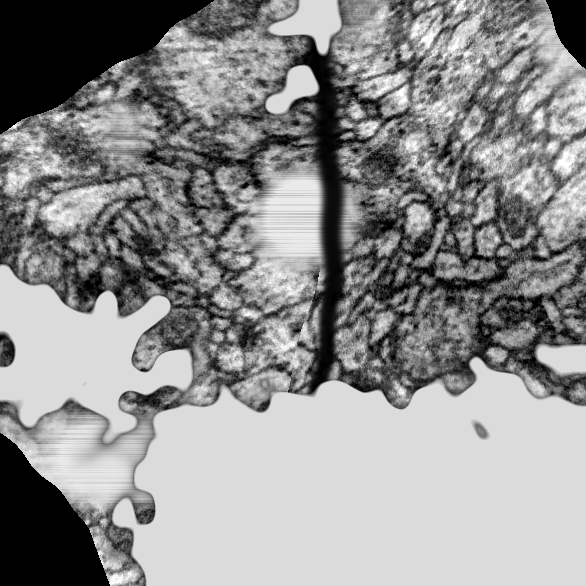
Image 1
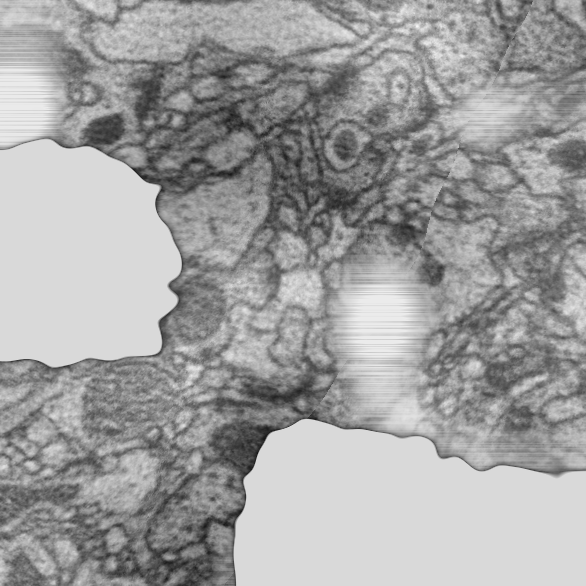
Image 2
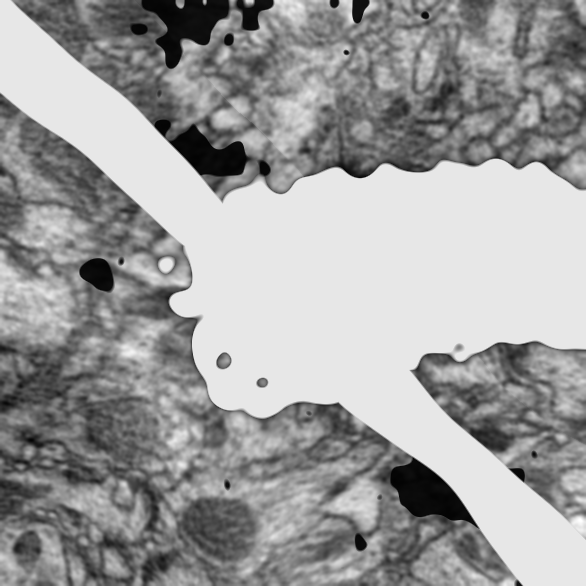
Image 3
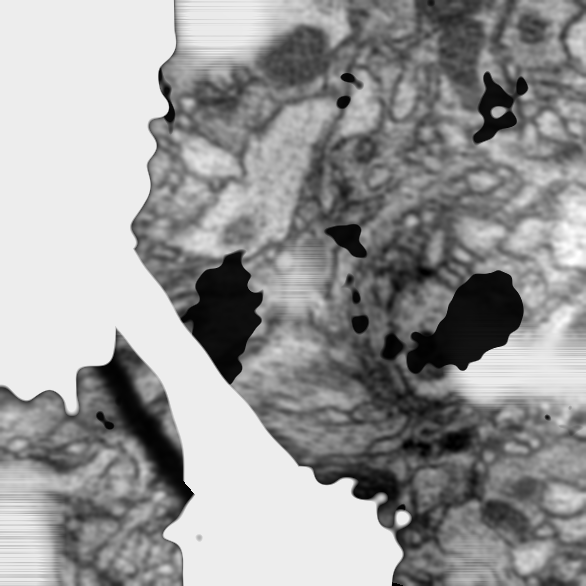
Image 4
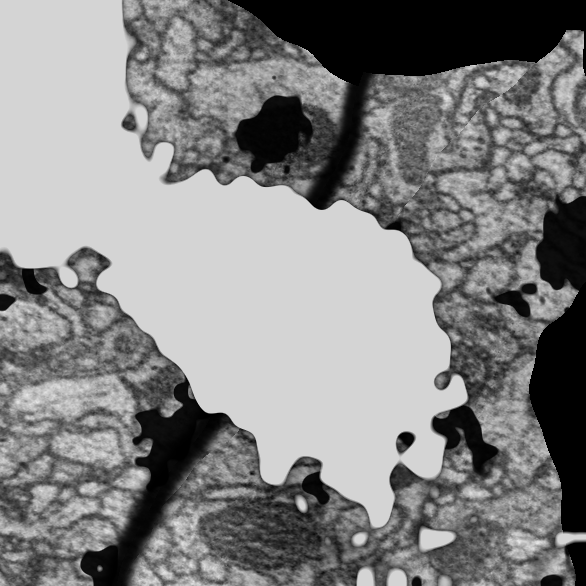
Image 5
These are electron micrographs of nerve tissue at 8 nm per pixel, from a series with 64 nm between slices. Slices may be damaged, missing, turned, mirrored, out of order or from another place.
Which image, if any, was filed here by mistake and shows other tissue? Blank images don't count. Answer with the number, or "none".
1

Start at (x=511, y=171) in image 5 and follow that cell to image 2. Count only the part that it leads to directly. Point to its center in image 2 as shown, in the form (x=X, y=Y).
(x=548, y=114)

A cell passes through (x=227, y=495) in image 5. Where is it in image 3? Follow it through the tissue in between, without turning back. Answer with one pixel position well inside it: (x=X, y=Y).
(x=360, y=497)

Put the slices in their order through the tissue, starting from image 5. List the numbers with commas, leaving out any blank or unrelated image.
5, 4, 3, 2

